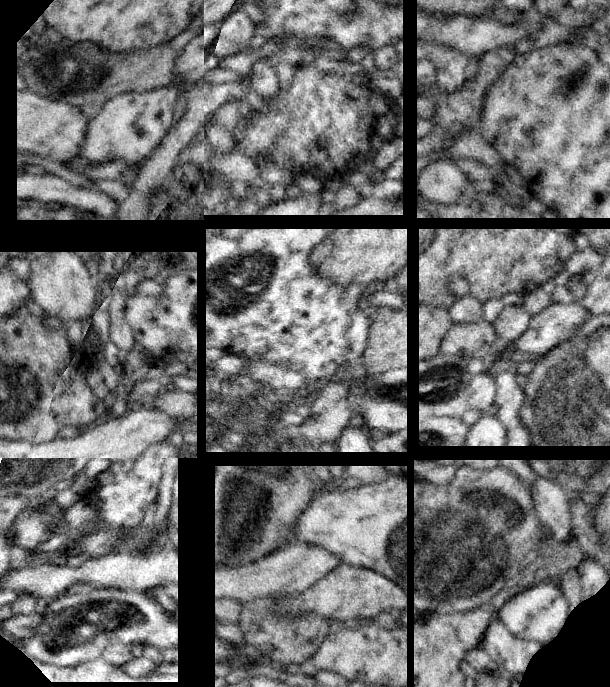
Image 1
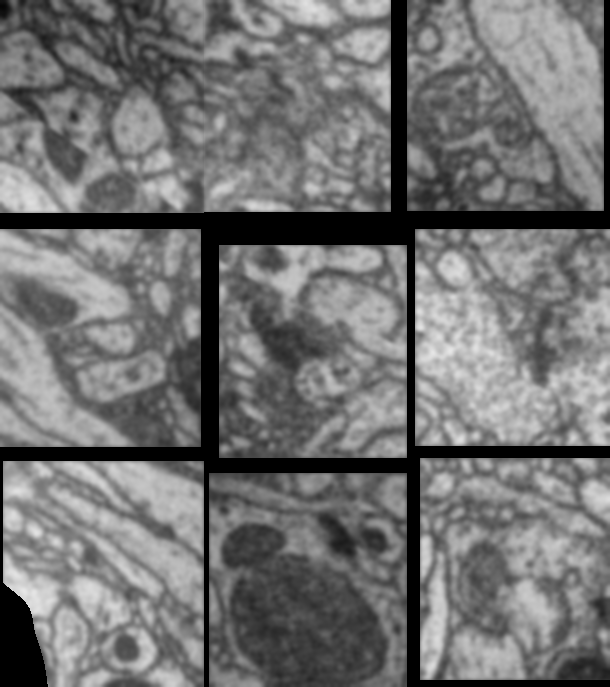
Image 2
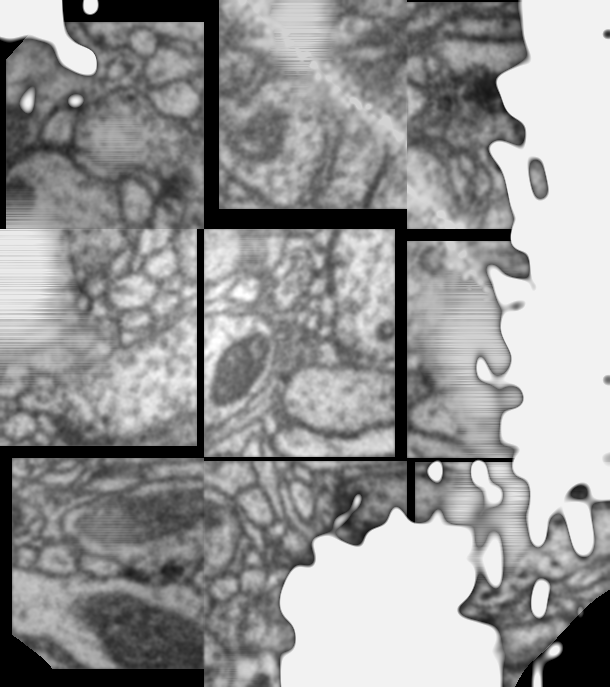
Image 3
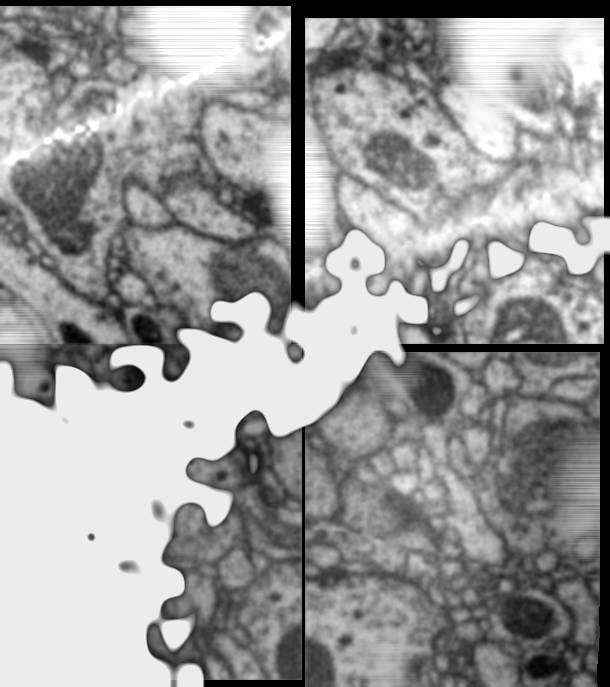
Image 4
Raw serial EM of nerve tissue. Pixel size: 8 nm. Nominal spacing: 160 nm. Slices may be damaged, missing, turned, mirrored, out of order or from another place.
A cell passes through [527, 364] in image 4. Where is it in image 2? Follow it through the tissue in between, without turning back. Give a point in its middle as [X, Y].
[301, 619]

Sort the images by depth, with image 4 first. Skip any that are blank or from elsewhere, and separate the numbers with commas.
4, 1, 2, 3

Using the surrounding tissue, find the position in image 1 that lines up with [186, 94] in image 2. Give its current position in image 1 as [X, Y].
[115, 215]

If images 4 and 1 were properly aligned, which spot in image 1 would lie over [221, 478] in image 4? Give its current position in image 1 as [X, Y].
[335, 151]

